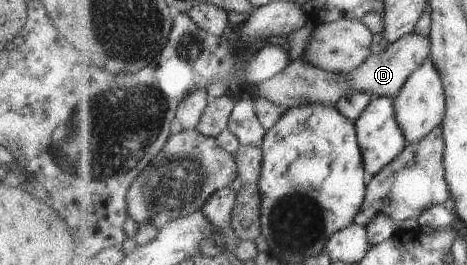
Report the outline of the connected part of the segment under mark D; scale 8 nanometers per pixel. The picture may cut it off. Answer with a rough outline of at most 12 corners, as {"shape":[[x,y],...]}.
{"shape":[[406,34],[352,72],[299,56],[257,85],[297,108],[346,94],[396,98],[431,55],[431,34]]}

